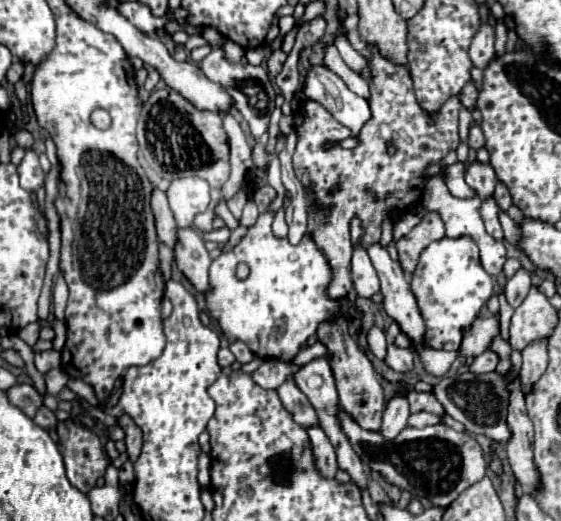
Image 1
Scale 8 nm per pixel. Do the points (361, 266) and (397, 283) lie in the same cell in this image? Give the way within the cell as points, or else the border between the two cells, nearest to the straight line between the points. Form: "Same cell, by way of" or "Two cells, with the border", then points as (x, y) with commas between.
Two cells, with the border (366, 249), (378, 273), (381, 286), (380, 293)

